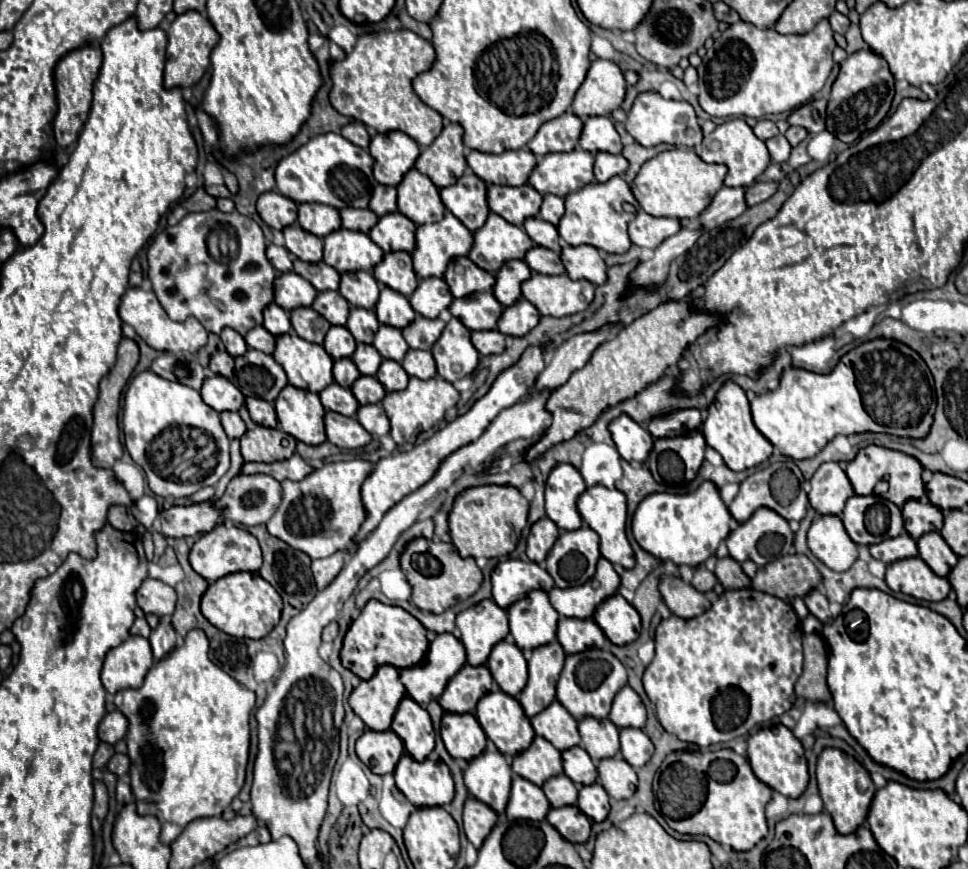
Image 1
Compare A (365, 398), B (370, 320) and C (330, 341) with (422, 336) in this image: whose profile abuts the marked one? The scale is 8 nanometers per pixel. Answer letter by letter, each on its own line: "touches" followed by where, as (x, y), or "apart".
A: apart
B: apart
C: apart

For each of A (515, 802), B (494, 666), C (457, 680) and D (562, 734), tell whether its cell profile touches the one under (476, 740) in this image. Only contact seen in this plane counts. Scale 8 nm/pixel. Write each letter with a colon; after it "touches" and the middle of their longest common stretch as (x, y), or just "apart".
A: apart
B: apart
C: touches (459, 712)
D: apart

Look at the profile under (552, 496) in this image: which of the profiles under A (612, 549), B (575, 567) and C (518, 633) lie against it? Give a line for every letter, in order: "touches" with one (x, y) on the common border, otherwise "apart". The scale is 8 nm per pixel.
A: touches (576, 505)
B: touches (571, 530)
C: apart

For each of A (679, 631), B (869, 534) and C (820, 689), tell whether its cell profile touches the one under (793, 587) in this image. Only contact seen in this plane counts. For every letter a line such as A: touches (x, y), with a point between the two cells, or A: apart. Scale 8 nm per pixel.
A: touches (771, 594)
B: apart
C: apart

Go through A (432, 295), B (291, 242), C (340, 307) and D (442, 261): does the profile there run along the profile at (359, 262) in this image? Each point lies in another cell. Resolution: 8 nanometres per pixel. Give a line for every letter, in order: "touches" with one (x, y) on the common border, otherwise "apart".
A: apart
B: touches (322, 248)
C: apart
D: apart

